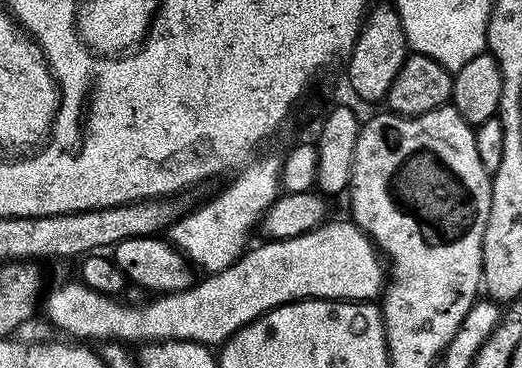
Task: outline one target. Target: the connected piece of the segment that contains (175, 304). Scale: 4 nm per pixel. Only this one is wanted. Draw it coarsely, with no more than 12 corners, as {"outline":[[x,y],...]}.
{"outline":[[353,221],[246,250],[128,304],[72,281],[47,319],[75,341],[217,347],[301,299],[371,301],[384,260]]}

